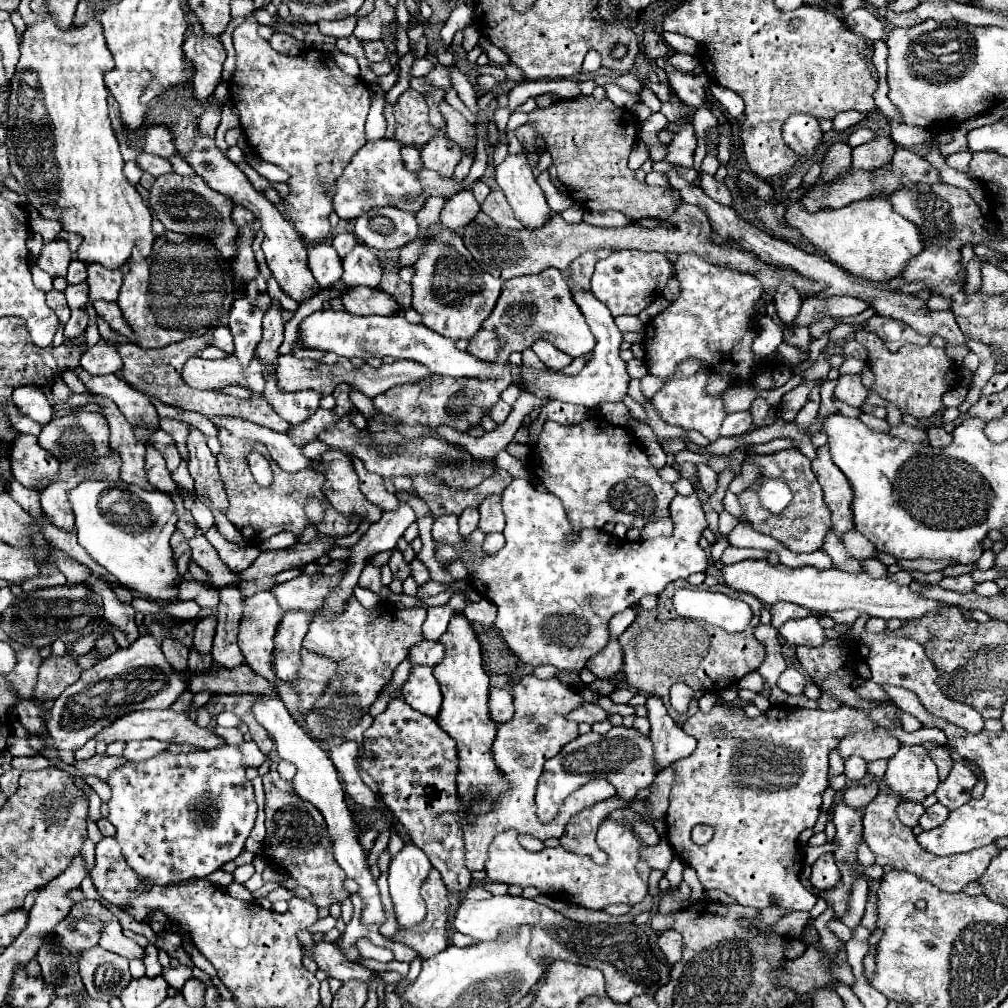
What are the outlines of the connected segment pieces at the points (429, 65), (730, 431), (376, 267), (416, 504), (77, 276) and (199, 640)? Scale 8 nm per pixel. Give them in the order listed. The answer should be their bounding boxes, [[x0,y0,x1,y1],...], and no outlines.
[[412,58,434,76],[722,412,750,436],[342,244,382,288],[396,492,430,518],[68,260,87,284],[194,614,218,654]]

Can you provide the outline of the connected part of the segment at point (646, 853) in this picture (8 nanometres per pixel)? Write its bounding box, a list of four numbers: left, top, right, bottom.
[642,838,674,872]

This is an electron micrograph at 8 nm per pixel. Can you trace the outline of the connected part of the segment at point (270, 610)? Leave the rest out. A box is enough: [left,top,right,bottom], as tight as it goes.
[238,590,308,730]

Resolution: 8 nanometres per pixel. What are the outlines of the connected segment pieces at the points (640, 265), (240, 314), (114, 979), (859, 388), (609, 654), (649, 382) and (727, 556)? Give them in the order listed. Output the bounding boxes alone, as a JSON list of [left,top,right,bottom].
[[590,250,672,316],[228,296,264,364],[80,946,132,1002],[834,374,868,408],[586,638,624,678],[640,374,662,398],[720,546,766,566]]

